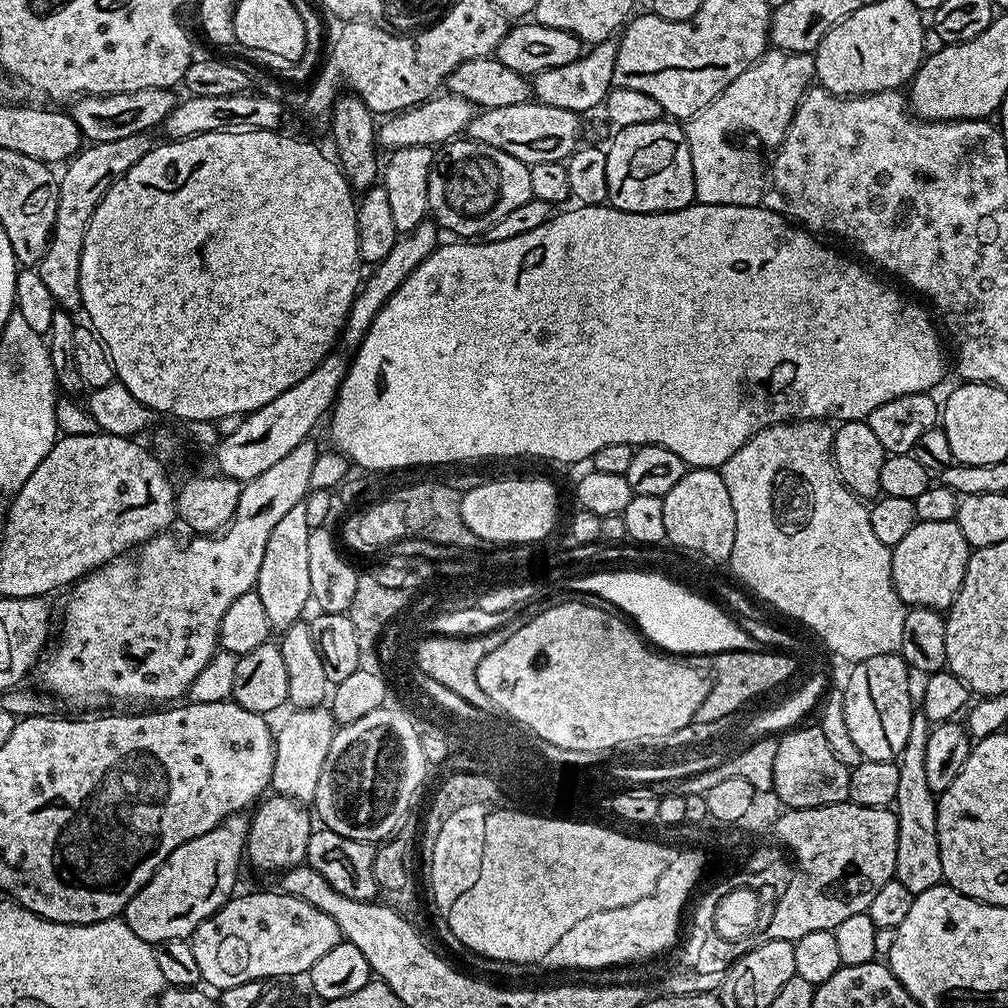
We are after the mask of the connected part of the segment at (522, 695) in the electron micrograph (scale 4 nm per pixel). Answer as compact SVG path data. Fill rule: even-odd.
M592 602L580 603L584 604L553 603L545 613L534 618L532 622L527 622L516 634L511 635L506 642L503 642L502 646L498 646L496 650L482 658L477 670L478 685L486 692L493 706L523 729L525 733L568 751L607 753L610 748L616 748L619 744L632 744L635 740L656 740L659 736L668 736L671 732L682 731L688 723L691 725L698 714L698 706L702 706L702 702L706 702L706 694L710 687L709 677L707 675L704 677L694 665L687 664L684 661L687 659L665 654L663 651L649 646L645 637L627 619L621 618L615 611L604 606L597 606Z

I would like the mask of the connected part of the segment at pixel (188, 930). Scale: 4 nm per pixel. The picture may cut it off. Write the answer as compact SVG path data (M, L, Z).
M244 814L228 816L218 826L214 826L214 830L182 842L182 846L178 846L178 850L174 850L174 854L162 862L162 866L145 882L142 890L138 890L138 894L134 894L134 898L130 898L125 906L122 919L130 926L130 930L153 946L170 938L189 939L197 926L213 916L237 891L236 875L240 872L240 860L242 864L248 843L248 821L249 817Z

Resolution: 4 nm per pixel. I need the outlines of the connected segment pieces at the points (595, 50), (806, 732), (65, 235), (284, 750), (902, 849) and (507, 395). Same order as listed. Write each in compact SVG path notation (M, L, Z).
M609 38L600 44L591 45L586 54L566 66L554 66L554 70L537 72L530 80L530 92L535 103L546 106L558 106L558 110L570 110L577 114L585 114L591 108L599 109L614 87L614 58L620 45L619 39Z
M818 726L797 727L779 737L774 754L774 778L772 790L785 803L788 810L794 808L817 808L842 804L848 800L850 769L830 750L826 734Z
M147 132L130 134L130 138L118 138L115 142L102 142L101 144L89 143L81 147L80 151L67 161L66 167L59 173L58 179L60 189L58 190L58 210L56 211L56 221L52 237L48 243L48 249L44 257L40 259L38 271L42 282L46 282L46 287L50 294L56 299L57 305L64 310L76 310L81 307L80 303L80 271L82 270L82 246L86 242L86 230L90 226L90 218L94 218L94 210L104 201L104 196L114 186L116 180L122 177L154 147L153 137Z
M327 707L298 708L289 711L284 725L274 732L276 757L272 767L271 787L279 795L289 796L301 802L315 801L318 778L322 778L322 766L326 754L330 754L330 742L334 738L338 723Z
M923 714L913 715L906 746L898 757L898 794L894 811L898 822L898 846L896 847L896 870L894 879L902 882L912 893L930 890L944 879L942 858L938 850L937 793L930 790L926 782L926 742L930 725Z
M693 202L673 212L627 212L613 208L607 203L572 206L564 211L568 210L569 212L564 212L561 216L560 213L553 215L552 219L547 220L545 224L529 230L526 234L518 234L518 238L485 239L483 242L452 242L456 244L441 243L410 273L406 282L402 282L402 286L394 290L386 306L382 306L366 338L351 357L346 378L336 396L335 404L330 409L332 425L329 426L328 432L332 435L331 447L335 451L343 453L355 467L357 464L358 467L369 468L372 472L384 472L387 468L412 468L415 464L452 464L455 460L480 460L483 456L541 456L544 460L561 460L564 464L572 464L575 460L587 461L595 452L602 450L602 446L622 442L633 446L642 444L666 446L666 450L674 450L674 454L678 454L678 458L682 458L685 465L692 468L719 469L751 436L758 434L769 424L787 424L793 420L825 422L864 420L874 409L890 402L895 396L905 396L915 392L931 393L932 387L944 376L944 352L940 349L940 340L936 337L937 325L931 315L928 317L916 304L908 304L907 298L899 292L901 291L899 287L896 289L883 284L879 280L881 277L875 271L865 267L859 259L847 260L846 257L839 256L834 249L824 245L827 243L823 239L817 238L813 233L778 215L777 212L770 211L769 208Z

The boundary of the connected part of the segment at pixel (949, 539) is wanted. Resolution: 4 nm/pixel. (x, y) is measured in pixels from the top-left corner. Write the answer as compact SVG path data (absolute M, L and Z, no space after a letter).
M955 520L950 522L918 522L902 542L892 549L892 581L898 598L905 606L913 608L935 608L947 610L956 600L958 590L964 581L970 549L966 538L962 538L962 530Z

